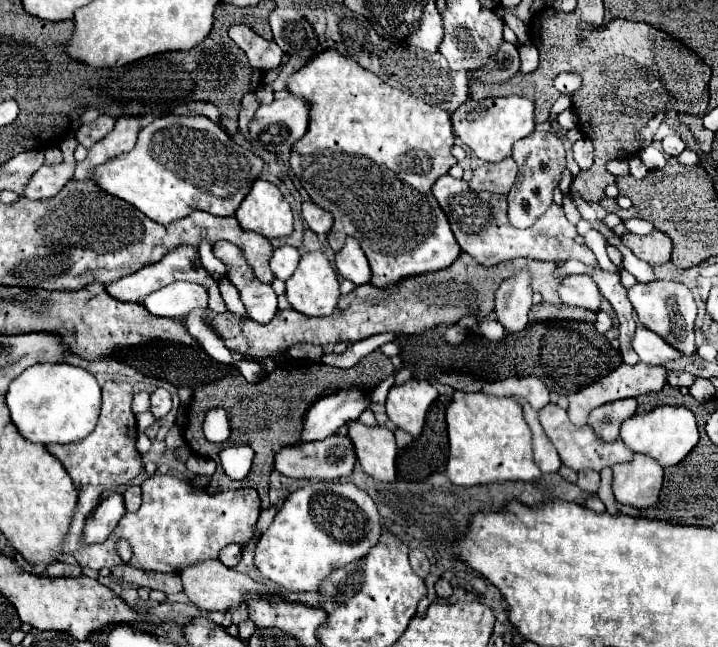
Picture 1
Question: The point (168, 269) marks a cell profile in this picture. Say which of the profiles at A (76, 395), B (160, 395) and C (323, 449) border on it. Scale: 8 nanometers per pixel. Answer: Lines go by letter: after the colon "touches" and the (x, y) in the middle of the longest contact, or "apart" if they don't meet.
A: apart
B: apart
C: apart

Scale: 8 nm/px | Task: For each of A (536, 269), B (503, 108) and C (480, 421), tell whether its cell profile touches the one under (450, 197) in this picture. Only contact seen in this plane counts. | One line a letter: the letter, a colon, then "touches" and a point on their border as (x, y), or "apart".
A: touches (508, 260)
B: apart
C: apart

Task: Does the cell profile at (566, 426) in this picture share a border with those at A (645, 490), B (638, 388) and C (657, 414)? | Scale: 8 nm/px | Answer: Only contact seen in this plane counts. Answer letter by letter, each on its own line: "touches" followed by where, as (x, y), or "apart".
A: touches (624, 462)
B: touches (573, 422)
C: touches (626, 445)

